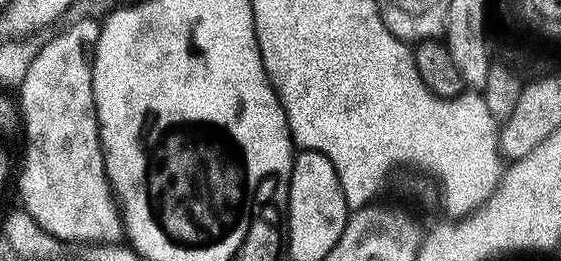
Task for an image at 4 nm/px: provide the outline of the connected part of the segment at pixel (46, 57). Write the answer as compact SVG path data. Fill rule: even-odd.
M79 18L69 23L71 26L67 30L59 32L55 38L44 41L38 47L38 54L31 62L31 66L27 70L21 85L17 87L16 99L18 104L18 112L20 115L20 131L22 130L22 138L26 141L26 147L22 150L22 171L18 174L18 198L21 209L28 212L28 216L32 216L32 220L36 220L36 224L40 224L40 228L44 228L44 232L48 232L59 238L62 242L76 242L79 244L118 244L123 241L124 231L122 229L122 216L120 207L114 197L114 191L110 189L110 181L106 175L106 165L102 156L102 141L98 135L98 117L96 116L96 104L94 103L94 93L92 92L92 80L94 79L94 67L92 59L94 57L94 49L98 43L99 23L92 18Z

